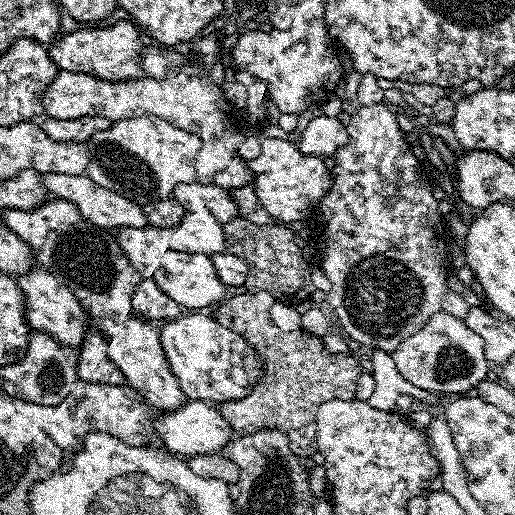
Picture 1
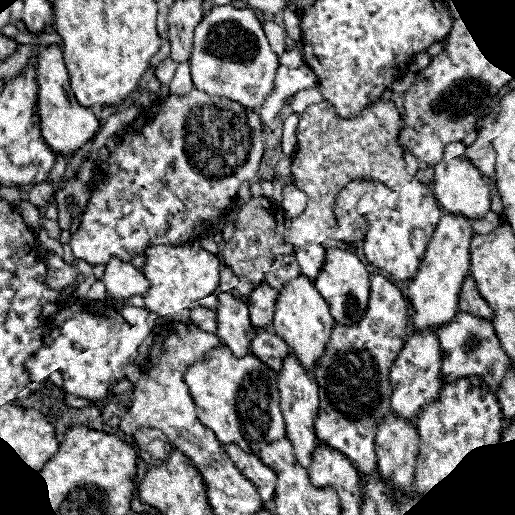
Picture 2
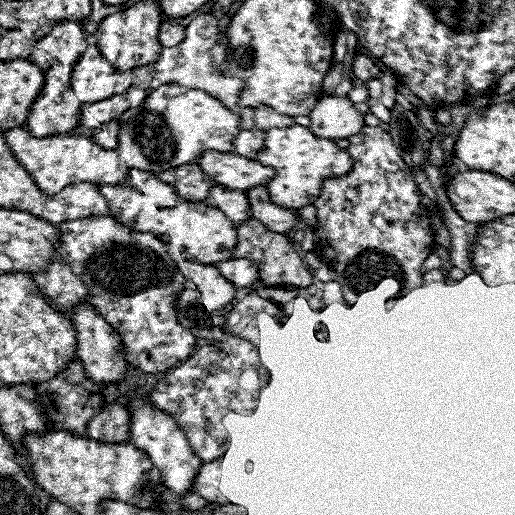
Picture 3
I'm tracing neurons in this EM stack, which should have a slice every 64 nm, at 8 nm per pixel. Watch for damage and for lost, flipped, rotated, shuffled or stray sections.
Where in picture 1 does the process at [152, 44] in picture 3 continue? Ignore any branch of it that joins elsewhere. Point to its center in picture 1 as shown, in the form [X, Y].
[113, 55]

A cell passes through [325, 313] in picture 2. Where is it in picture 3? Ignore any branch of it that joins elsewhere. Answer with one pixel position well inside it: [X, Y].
[194, 232]

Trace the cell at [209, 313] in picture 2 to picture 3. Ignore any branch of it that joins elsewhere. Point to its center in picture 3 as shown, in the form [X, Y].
[248, 142]

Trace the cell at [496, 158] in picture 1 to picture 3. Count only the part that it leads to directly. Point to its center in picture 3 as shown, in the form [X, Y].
[498, 198]

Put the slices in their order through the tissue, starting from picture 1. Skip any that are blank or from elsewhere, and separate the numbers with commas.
1, 2, 3

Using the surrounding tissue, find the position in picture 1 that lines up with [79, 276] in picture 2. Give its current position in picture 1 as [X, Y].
[357, 100]

